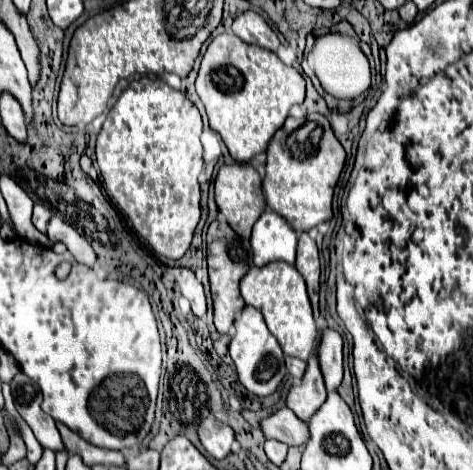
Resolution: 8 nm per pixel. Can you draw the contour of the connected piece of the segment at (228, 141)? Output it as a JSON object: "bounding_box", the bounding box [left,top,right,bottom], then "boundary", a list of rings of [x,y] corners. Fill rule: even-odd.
{"bounding_box":[195,33,305,163],"boundary":[[[221,33],[209,43],[199,67],[195,87],[197,87],[197,95],[205,105],[211,129],[223,137],[229,155],[239,163],[247,163],[257,153],[263,153],[275,131],[285,123],[289,109],[295,103],[303,103],[305,99],[305,79],[295,67],[287,67],[269,49],[261,49],[259,45],[249,45],[239,37],[235,37],[233,33]]]}

